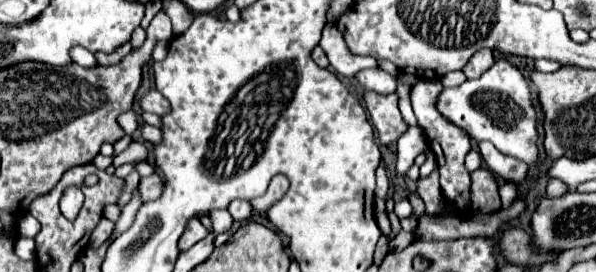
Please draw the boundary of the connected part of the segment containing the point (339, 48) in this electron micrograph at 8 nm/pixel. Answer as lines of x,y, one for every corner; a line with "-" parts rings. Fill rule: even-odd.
328,23
322,31
322,39
320,39
320,47
324,49
324,53
330,59
330,65
334,67
334,71
338,75
344,77
354,77
358,71
362,69
372,69
378,67
378,61
374,57
358,57
354,53
350,53
350,49
344,43
344,37
340,37
342,33
336,29
336,25

